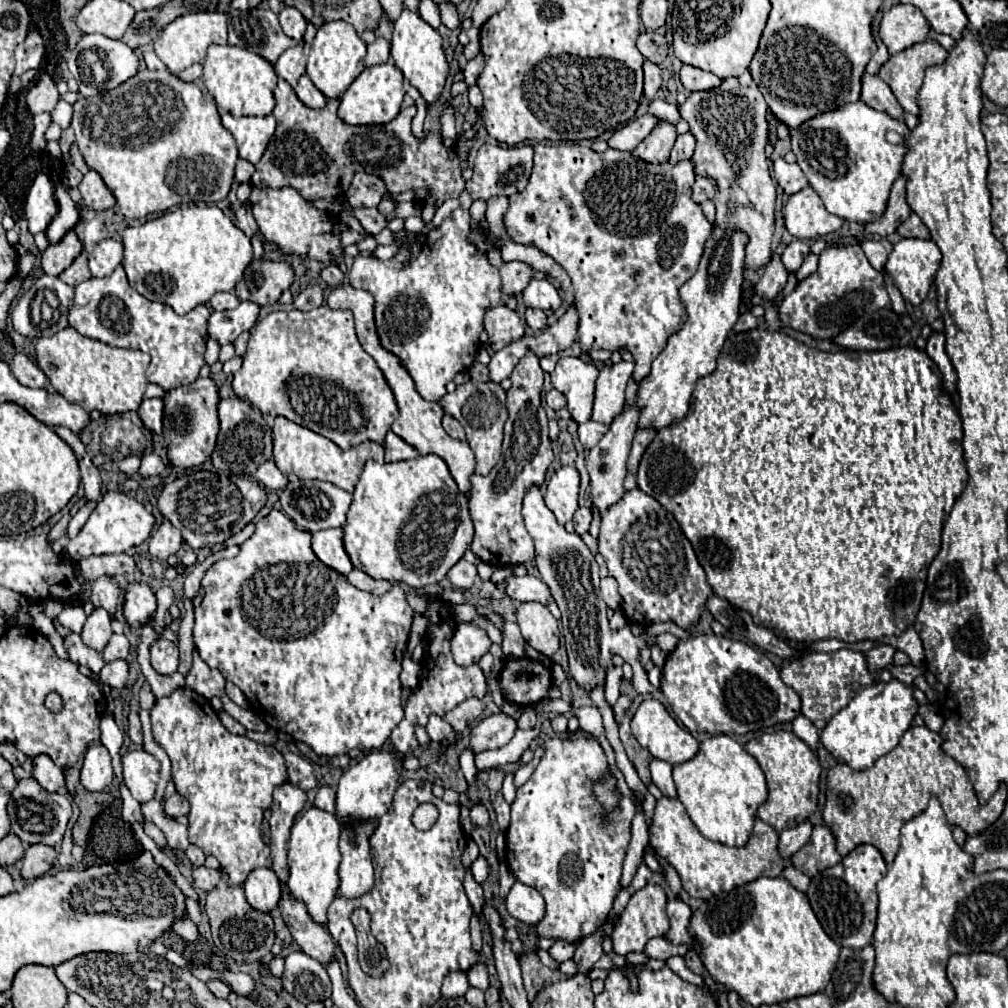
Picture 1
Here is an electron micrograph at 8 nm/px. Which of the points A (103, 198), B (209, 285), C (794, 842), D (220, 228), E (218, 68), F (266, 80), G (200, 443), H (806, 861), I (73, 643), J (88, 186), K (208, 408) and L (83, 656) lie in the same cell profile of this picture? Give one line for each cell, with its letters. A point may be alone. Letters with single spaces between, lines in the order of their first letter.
A J
B D
C
E F
G K
H
I L

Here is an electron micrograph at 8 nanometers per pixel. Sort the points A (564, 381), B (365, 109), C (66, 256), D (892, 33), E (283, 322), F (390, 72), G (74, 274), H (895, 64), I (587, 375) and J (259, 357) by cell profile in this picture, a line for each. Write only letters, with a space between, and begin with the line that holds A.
A I
B F
C
D
E J
G
H

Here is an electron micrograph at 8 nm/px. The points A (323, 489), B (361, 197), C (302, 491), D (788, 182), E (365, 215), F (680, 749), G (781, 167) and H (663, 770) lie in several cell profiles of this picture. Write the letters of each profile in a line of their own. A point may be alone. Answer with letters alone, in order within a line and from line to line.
A C
B
D G
E
F
H

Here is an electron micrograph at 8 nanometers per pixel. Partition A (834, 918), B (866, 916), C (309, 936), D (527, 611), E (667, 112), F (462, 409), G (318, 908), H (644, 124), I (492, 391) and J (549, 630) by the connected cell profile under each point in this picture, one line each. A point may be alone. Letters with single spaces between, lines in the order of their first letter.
A B
C
D J
E
F I
G
H

